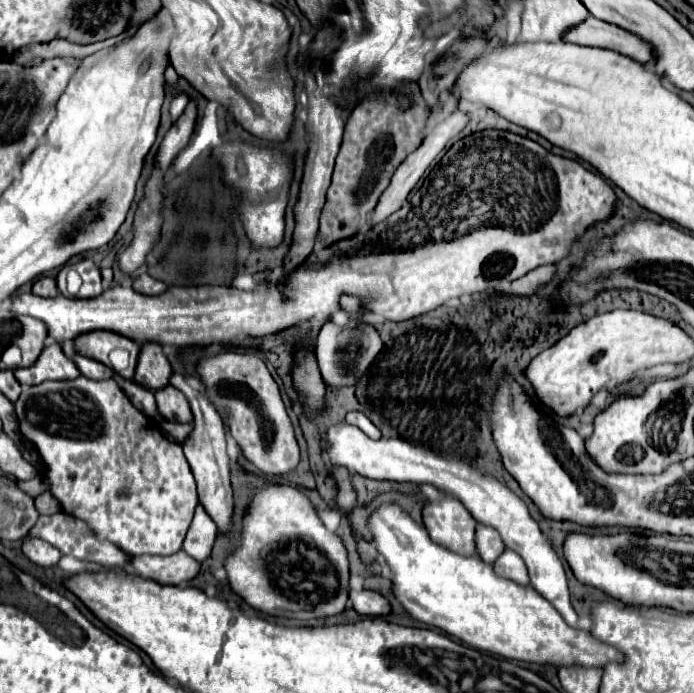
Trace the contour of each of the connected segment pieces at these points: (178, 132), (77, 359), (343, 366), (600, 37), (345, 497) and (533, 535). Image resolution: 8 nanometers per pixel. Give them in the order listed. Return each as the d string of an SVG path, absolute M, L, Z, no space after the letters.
M190 101L182 113L182 117L170 127L170 131L166 133L158 157L156 157L156 165L166 171L170 167L170 163L176 159L176 155L188 145L192 133L194 133L194 125L196 125L196 103Z
M74 353L74 359L72 359L72 361L74 361L76 367L80 369L80 373L82 373L84 377L88 377L88 379L108 379L108 377L114 375L114 371L112 371L110 367L106 367L106 365L102 365L100 361L94 361L94 359L90 359L90 357L84 357L84 355L80 355L80 353Z
M344 299L344 311L352 315L350 321L346 325L336 325L334 321L328 321L320 329L320 335L316 339L316 361L320 367L322 379L328 385L336 385L336 387L348 387L356 383L382 349L382 341L376 329L366 325L360 319L360 311L356 311L356 299Z
M588 17L584 23L580 23L580 27L568 31L568 35L564 35L564 41L572 41L576 45L588 45L588 47L602 47L602 49L612 49L616 53L622 53L626 57L632 57L634 61L646 65L650 61L654 61L654 49L648 41L640 39L638 35L600 21L596 17Z
M346 491L346 493L338 493L338 499L336 499L336 503L338 503L338 507L342 509L342 511L352 511L352 507L356 505L356 493L354 491Z
M348 423L332 425L324 433L324 441L328 443L324 453L330 457L332 467L346 467L352 475L358 473L362 477L378 479L378 481L430 483L430 485L442 489L444 493L456 497L474 515L474 519L478 523L490 525L500 533L504 545L508 549L516 551L524 559L524 563L528 567L530 585L560 611L560 615L564 617L564 621L570 627L578 629L578 615L576 615L574 607L570 605L568 583L566 583L564 567L562 567L558 555L554 553L550 543L544 539L544 535L540 533L540 527L530 517L524 501L520 497L516 497L498 479L464 463L462 459L444 459L430 449L410 445L408 441L402 441L402 439L384 439L382 437L382 439L374 441L368 435L364 435L358 427L348 425Z

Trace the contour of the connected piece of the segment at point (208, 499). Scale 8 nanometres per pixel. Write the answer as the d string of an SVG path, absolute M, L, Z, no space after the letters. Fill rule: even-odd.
M173 373L170 377L170 385L176 387L178 391L182 391L192 407L194 413L194 431L192 431L192 439L188 439L188 443L184 443L184 455L190 463L190 469L194 473L196 485L198 485L198 497L200 497L200 505L208 511L208 515L214 519L214 523L218 525L220 531L228 531L230 529L230 517L232 517L232 509L234 509L234 501L232 501L232 487L230 487L230 465L228 465L228 455L226 455L226 433L224 433L224 425L222 425L222 417L216 411L216 407L206 401L200 393L196 393L192 389L190 380L185 374Z

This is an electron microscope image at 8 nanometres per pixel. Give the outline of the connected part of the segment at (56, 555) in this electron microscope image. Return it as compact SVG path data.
M32 537L24 539L22 551L32 563L36 563L40 567L54 567L58 563L58 559L62 557L62 553L56 547L52 547L50 543L46 543L42 539L32 539Z

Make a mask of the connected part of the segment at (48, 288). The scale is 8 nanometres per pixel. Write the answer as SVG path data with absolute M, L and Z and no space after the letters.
M40 277L40 279L32 285L32 293L34 293L34 295L40 295L40 297L56 297L56 295L58 295L56 279L52 279L52 277Z

